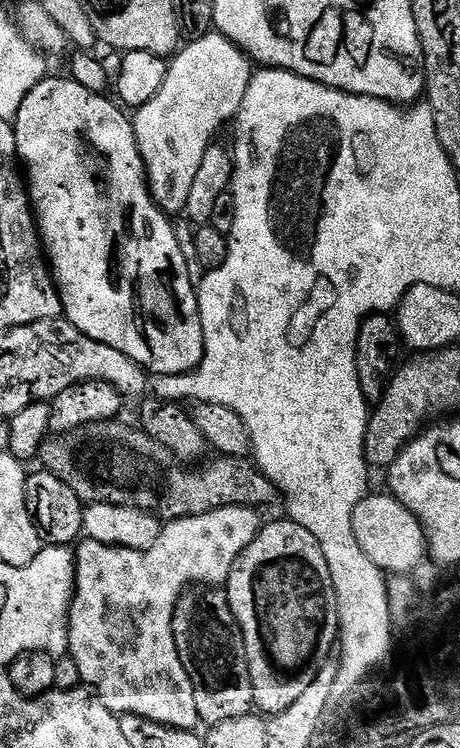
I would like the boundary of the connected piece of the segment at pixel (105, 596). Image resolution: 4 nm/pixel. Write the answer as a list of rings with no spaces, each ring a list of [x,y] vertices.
[[[216,508],[206,514],[198,514],[181,520],[169,520],[158,534],[158,542],[149,548],[121,548],[115,544],[103,544],[97,540],[81,539],[75,545],[76,557],[76,590],[72,594],[72,605],[68,611],[68,655],[78,662],[78,670],[82,673],[82,681],[106,707],[117,716],[137,716],[150,718],[162,726],[170,726],[178,730],[191,732],[201,727],[202,721],[198,714],[198,702],[194,702],[194,682],[190,682],[190,674],[186,674],[186,666],[182,666],[182,658],[178,654],[178,646],[174,642],[174,610],[180,601],[180,595],[188,591],[190,586],[224,586],[236,559],[254,542],[262,527],[261,513],[255,508]]]

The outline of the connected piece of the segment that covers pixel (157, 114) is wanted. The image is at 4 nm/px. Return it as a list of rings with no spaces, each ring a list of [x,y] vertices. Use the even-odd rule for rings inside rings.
[[[212,30],[208,35],[200,37],[192,43],[185,43],[171,57],[166,74],[166,82],[162,82],[162,90],[146,102],[146,106],[135,109],[132,125],[138,138],[138,148],[148,171],[148,188],[152,192],[154,202],[162,211],[175,214],[184,212],[186,201],[190,198],[190,189],[194,187],[194,177],[202,167],[202,157],[206,150],[213,147],[216,131],[224,123],[235,121],[236,113],[242,106],[242,98],[246,98],[246,90],[254,75],[254,65],[247,54],[235,48],[225,36]]]

